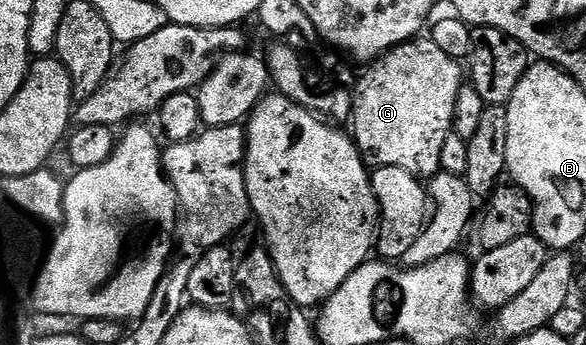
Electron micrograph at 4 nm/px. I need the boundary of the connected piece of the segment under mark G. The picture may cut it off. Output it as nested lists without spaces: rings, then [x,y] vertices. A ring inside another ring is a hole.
[[[418,37],[410,39],[407,43],[400,43],[397,47],[392,47],[380,56],[368,68],[369,71],[355,86],[355,94],[353,96],[353,113],[351,116],[351,124],[353,123],[353,131],[351,130],[351,138],[357,144],[357,149],[361,153],[361,158],[365,160],[370,168],[394,167],[395,169],[407,169],[407,173],[418,177],[432,177],[441,170],[441,154],[443,153],[443,143],[447,141],[447,137],[454,134],[453,120],[455,119],[455,107],[457,98],[459,97],[459,89],[463,86],[461,79],[462,64],[458,60],[447,57],[447,53],[443,53],[443,49],[439,49],[439,45],[435,45],[432,38]]]

